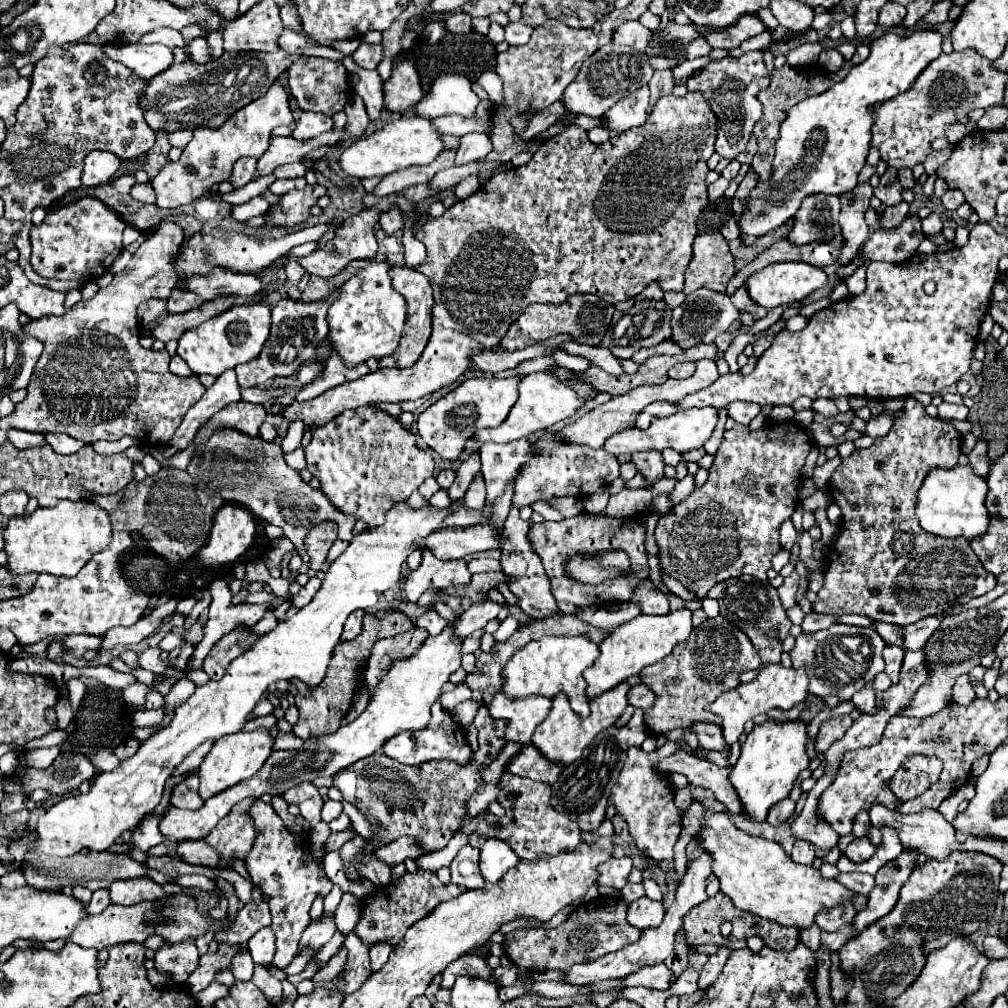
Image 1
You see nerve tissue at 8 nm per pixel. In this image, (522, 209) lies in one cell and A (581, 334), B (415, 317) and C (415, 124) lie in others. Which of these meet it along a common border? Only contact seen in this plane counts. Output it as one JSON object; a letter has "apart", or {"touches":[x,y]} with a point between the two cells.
{"A":{"touches":[555,304]},"B":{"touches":[431,319]},"C":"apart"}

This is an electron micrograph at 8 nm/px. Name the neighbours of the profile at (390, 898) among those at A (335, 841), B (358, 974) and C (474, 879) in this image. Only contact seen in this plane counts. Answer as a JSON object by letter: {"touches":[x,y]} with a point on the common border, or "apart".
{"A":"apart","B":{"touches":[361,937]},"C":{"touches":[458,884]}}

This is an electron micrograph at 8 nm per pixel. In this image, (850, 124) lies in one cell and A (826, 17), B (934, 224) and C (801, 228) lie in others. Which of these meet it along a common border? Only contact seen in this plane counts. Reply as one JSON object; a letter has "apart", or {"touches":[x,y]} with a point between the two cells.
{"A":"apart","B":"apart","C":{"touches":[815,193]}}

